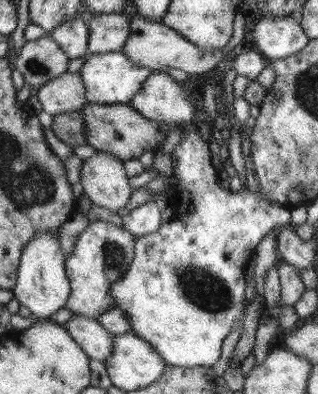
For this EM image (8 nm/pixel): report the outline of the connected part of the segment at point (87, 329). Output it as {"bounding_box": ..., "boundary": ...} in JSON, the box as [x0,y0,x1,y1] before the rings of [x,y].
{"bounding_box":[65,316,115,364],"boundary":[[[73,316],[65,325],[65,330],[83,349],[83,352],[93,360],[105,364],[113,356],[113,338],[115,335],[107,332],[103,325],[95,318]]]}

